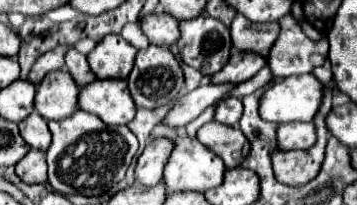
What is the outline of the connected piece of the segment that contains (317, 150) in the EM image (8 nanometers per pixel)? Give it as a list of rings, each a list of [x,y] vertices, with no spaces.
[[[324,136],[318,140],[310,150],[292,150],[292,152],[282,152],[274,150],[272,152],[272,168],[276,174],[276,180],[288,186],[302,186],[316,178],[320,172],[320,164],[324,160]]]

